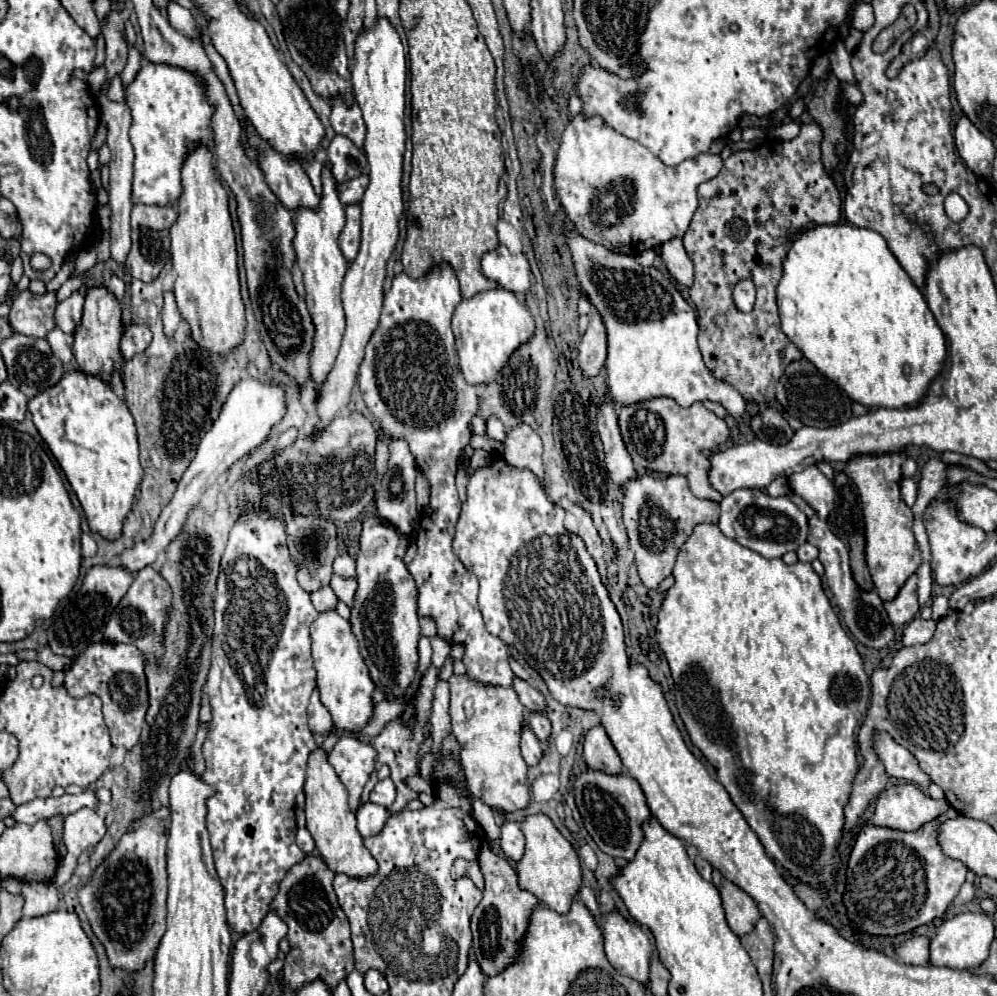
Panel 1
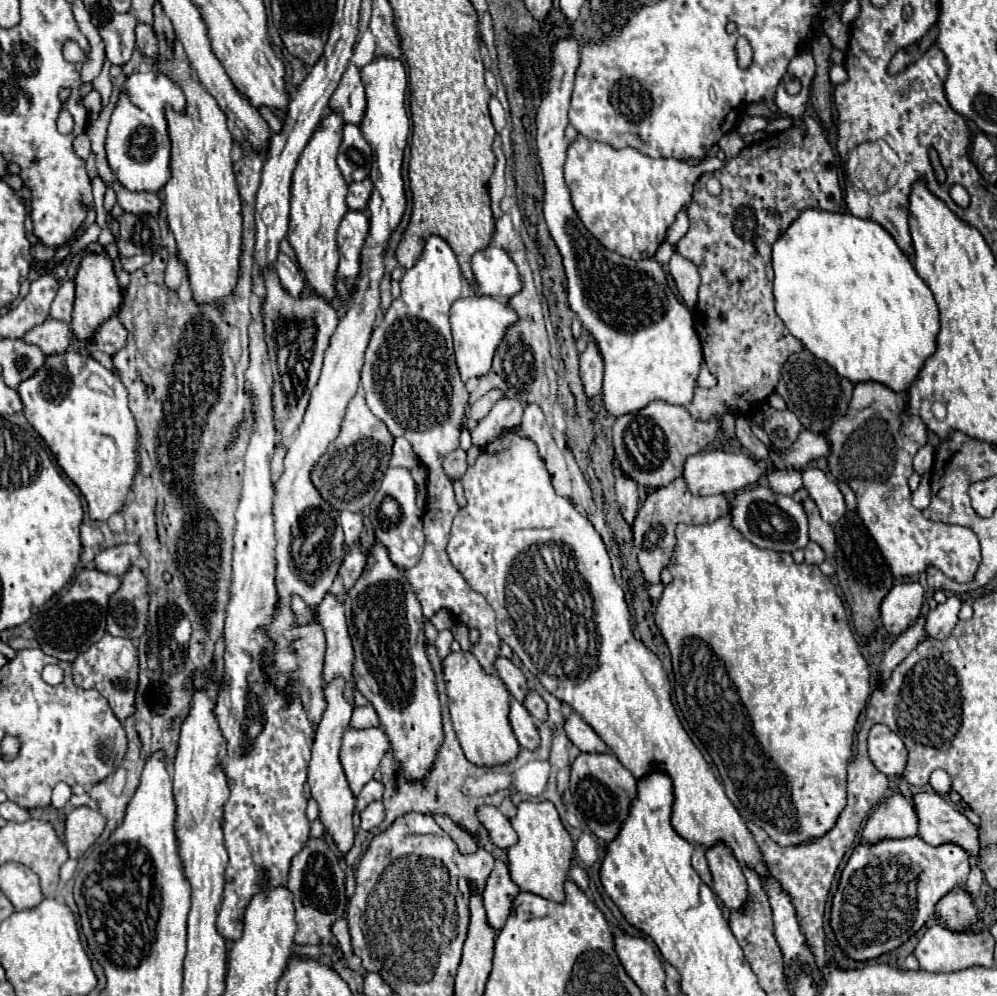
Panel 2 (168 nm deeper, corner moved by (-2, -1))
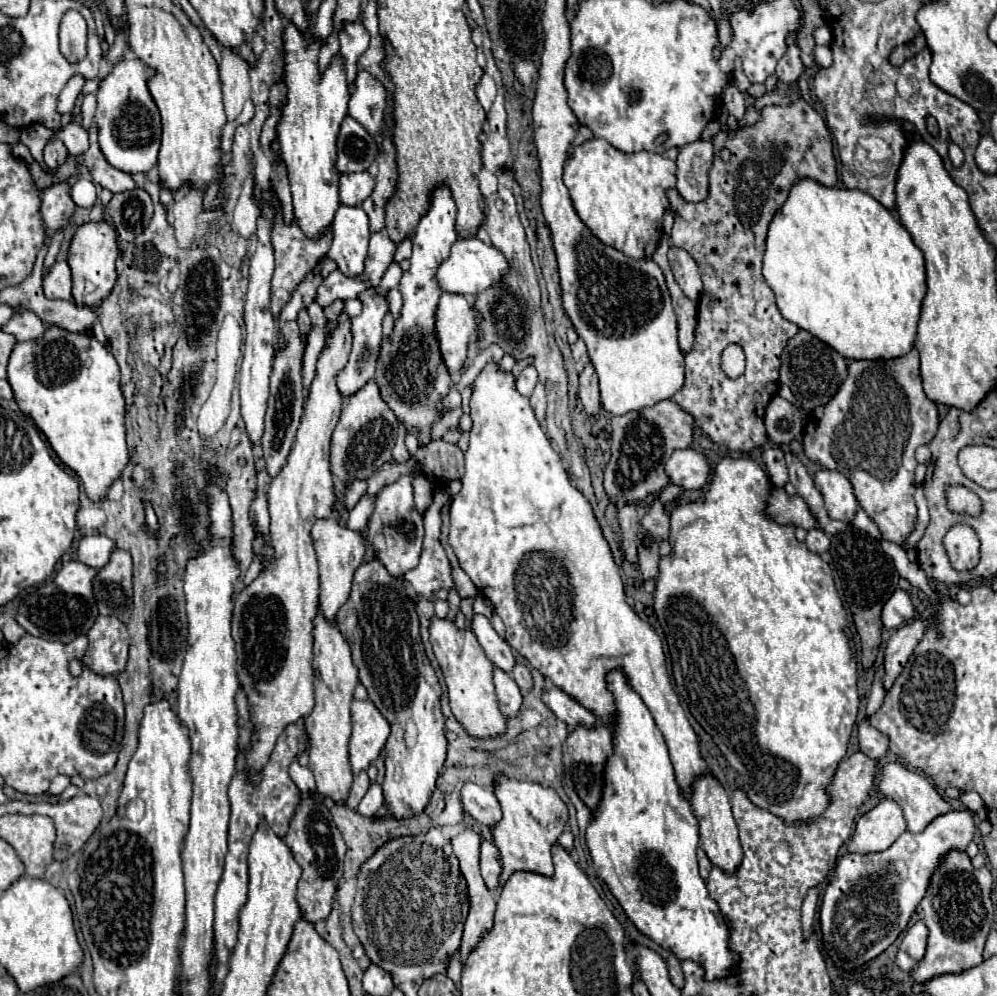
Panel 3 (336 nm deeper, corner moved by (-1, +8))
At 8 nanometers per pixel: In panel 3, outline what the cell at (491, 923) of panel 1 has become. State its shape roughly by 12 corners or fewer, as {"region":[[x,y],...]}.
{"region":[[482,840],[480,868],[490,890],[502,872],[498,848]]}

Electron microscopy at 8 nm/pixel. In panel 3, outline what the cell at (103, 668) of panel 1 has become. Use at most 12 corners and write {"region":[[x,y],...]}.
{"region":[[98,616],[84,662],[100,676],[126,666],[130,636],[114,616]]}

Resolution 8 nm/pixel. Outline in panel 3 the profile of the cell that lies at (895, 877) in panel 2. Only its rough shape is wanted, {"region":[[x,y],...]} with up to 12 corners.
{"region":[[972,810],[836,862],[820,908],[832,962],[854,970],[906,928]]}

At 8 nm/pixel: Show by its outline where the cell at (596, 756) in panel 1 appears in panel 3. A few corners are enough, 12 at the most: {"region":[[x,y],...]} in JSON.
{"region":[[560,688],[544,690],[542,700],[572,728],[594,726],[596,716]]}

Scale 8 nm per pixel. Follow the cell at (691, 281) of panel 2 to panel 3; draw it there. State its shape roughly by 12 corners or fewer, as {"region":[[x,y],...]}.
{"region":[[672,246],[668,252],[682,292],[698,302],[702,280],[694,258]]}

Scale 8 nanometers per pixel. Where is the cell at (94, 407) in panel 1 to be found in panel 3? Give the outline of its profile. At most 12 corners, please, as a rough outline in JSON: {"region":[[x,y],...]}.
{"region":[[92,334],[14,348],[18,408],[88,498],[128,464],[120,370]]}

